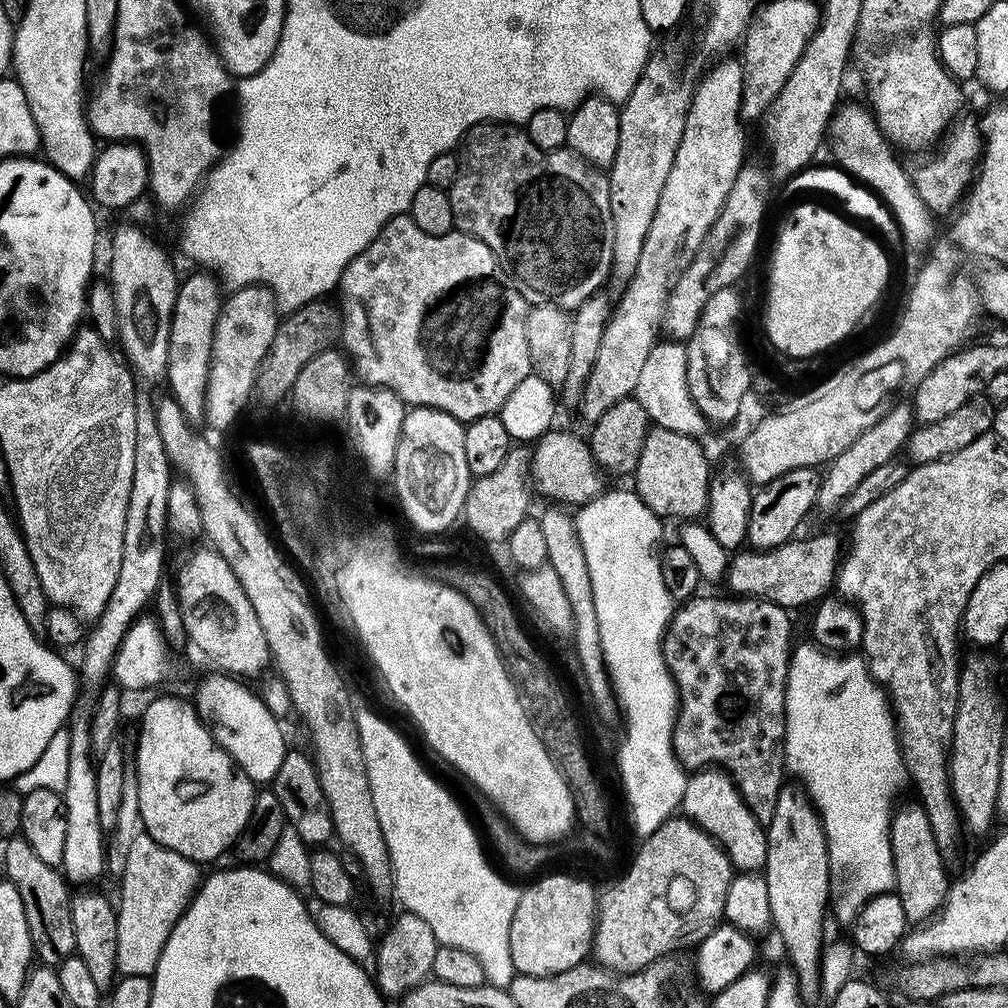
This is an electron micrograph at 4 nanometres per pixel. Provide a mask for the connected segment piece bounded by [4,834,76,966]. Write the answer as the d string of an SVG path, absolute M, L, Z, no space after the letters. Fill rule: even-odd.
M17 834L7 837L4 848L4 872L7 883L12 884L18 894L22 894L22 902L26 910L26 922L32 939L32 950L40 956L45 965L56 966L67 956L76 951L74 946L74 922L70 918L70 885L64 879L63 871L49 866L38 858L38 853L30 847L23 836Z

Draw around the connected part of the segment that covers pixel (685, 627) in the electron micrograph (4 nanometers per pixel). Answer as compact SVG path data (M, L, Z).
M697 594L690 600L683 601L673 611L668 631L664 633L664 657L668 663L670 674L676 683L678 693L678 711L676 725L672 731L672 745L681 764L688 770L699 770L709 766L719 766L732 777L740 797L750 806L750 810L758 818L758 822L767 825L774 818L774 806L778 802L778 794L785 787L786 765L784 762L784 731L786 730L786 690L788 689L788 662L794 648L792 640L792 620L789 609L778 606L769 600L757 600L755 596L742 596L723 600L720 596L704 596Z

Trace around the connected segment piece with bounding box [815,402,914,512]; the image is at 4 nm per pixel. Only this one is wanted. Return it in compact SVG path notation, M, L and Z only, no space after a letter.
M893 403L888 413L878 418L878 422L874 422L874 426L866 430L866 434L854 438L854 442L850 442L850 446L846 446L846 450L842 450L838 458L830 461L826 468L828 473L825 471L820 477L820 489L815 502L817 509L821 508L824 512L830 511L831 508L832 511L839 509L841 502L850 494L850 490L854 490L854 486L858 486L858 482L862 482L866 474L871 474L873 470L878 470L878 466L883 466L885 462L895 460L901 455L902 449L908 443L908 437L912 435L914 408L911 403L900 403Z

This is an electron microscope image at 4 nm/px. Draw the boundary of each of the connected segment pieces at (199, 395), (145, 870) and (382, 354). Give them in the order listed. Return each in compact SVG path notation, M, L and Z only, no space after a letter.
M196 270L193 276L179 281L176 289L176 305L170 326L170 350L168 351L167 387L178 402L189 422L198 421L204 415L204 399L212 361L214 328L222 303L222 285L213 273Z
M142 834L131 843L126 870L118 880L120 900L118 918L118 966L120 976L155 976L162 950L176 923L188 908L202 879L197 861L162 846L154 838Z
M411 215L395 216L390 218L390 222L386 222L386 226L382 226L374 242L370 242L370 246L366 246L362 254L355 256L344 267L338 285L339 292L344 299L342 348L350 357L355 375L365 384L390 389L394 394L398 394L398 398L404 401L405 405L412 408L437 408L461 422L477 420L483 416L499 413L506 398L510 398L510 390L514 390L514 386L518 386L522 378L533 375L530 346L526 338L526 322L530 305L512 283L508 273L504 271L503 264L490 250L490 246L486 246L478 238L466 236L459 230L447 232L444 236L426 234L426 230L418 230L418 226L414 226Z

